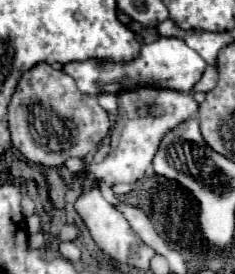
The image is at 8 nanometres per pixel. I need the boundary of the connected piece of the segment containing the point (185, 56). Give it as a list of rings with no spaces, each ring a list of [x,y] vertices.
[[[161,37],[149,45],[141,47],[141,55],[133,63],[109,63],[109,61],[83,61],[83,63],[65,63],[63,71],[71,75],[77,87],[83,93],[117,93],[121,89],[131,89],[137,85],[153,85],[153,87],[169,87],[177,91],[191,91],[193,85],[201,79],[207,63],[205,59],[193,51],[183,39],[177,37]]]

